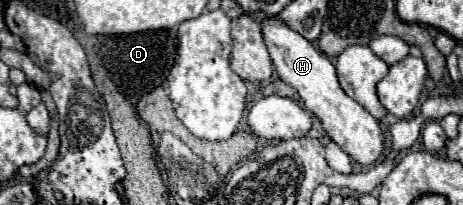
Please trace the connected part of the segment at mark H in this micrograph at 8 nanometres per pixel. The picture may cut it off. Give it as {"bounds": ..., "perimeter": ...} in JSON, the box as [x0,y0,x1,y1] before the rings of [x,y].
{"bounds":[262,16,386,166],"perimeter":[[[276,16],[262,20],[262,32],[278,76],[286,84],[290,84],[300,94],[304,106],[312,110],[314,116],[320,118],[332,142],[336,142],[352,160],[356,160],[362,166],[372,166],[376,160],[380,160],[382,152],[386,150],[384,132],[378,120],[340,88],[336,78],[336,68],[332,66],[332,62],[312,42],[292,32]]]}

